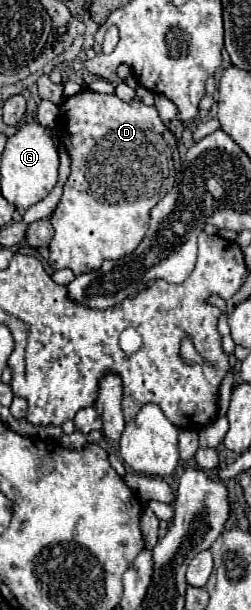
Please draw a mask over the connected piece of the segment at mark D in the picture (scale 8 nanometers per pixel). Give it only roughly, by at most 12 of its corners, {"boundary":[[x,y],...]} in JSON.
{"boundary":[[82,90],[48,264],[132,254],[174,184],[154,106]]}

